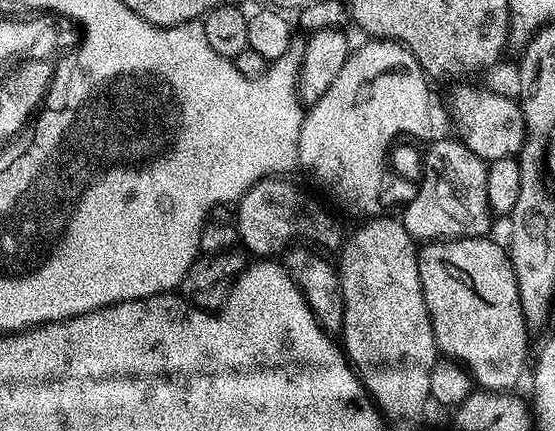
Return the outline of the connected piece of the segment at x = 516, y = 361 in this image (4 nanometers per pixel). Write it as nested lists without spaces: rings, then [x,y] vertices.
[[[461,236],[459,238],[446,238],[443,240],[432,240],[432,241],[429,241],[427,244],[421,245],[418,250],[418,276],[422,280],[422,296],[426,300],[426,308],[430,312],[430,324],[434,328],[434,340],[436,341],[437,351],[439,351],[439,353],[443,355],[445,359],[448,359],[454,362],[459,362],[460,365],[463,366],[464,369],[468,371],[468,374],[472,378],[473,383],[475,383],[475,385],[479,387],[481,391],[512,392],[517,389],[516,385],[519,384],[520,377],[522,377],[524,374],[524,365],[526,365],[527,362],[529,365],[529,362],[530,362],[530,354],[528,358],[528,334],[530,334],[530,332],[529,332],[528,327],[525,325],[524,317],[522,316],[522,304],[520,303],[520,297],[518,296],[518,284],[516,283],[516,273],[514,272],[514,268],[512,267],[512,259],[509,258],[507,249],[505,249],[505,247],[501,245],[501,243],[499,246],[498,243],[491,242],[490,239],[491,237],[488,237],[488,236],[481,236],[479,238],[469,238],[467,236]]]

